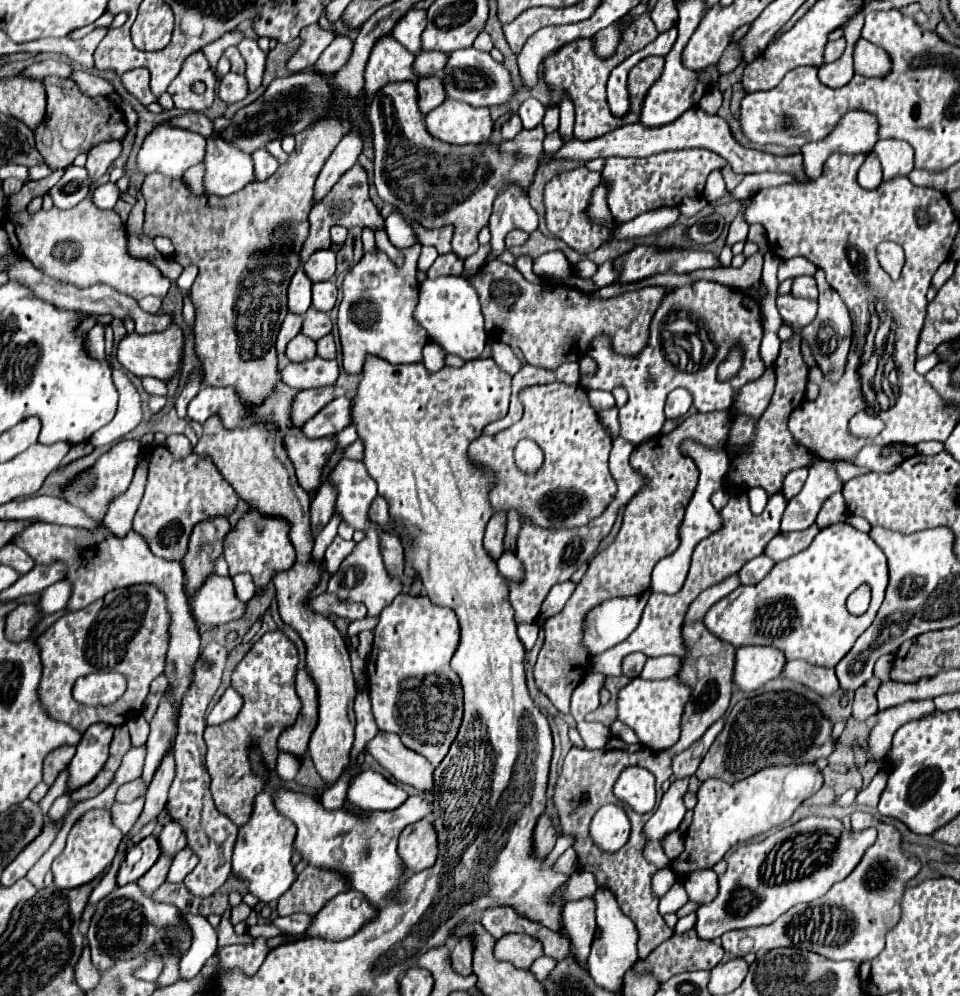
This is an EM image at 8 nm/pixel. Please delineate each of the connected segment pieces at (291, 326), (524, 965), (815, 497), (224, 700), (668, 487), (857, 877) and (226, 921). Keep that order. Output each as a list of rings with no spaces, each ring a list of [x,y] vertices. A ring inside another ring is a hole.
[[[289,313],[285,317],[285,323],[281,325],[281,331],[279,331],[279,337],[277,337],[277,353],[279,353],[279,369],[283,369],[289,361],[285,357],[285,349],[287,349],[287,343],[301,331],[301,325],[303,325],[303,317],[301,315],[295,315],[295,313]]]
[[[507,935],[503,937],[503,941],[499,943],[499,951],[505,953],[495,953],[501,957],[501,961],[509,961],[519,969],[529,969],[529,965],[543,955],[543,947],[539,945],[539,941],[535,941],[533,937],[527,935]]]
[[[817,459],[815,465],[809,467],[809,477],[803,491],[787,503],[781,521],[781,532],[802,531],[811,527],[823,501],[835,491],[841,491],[841,487],[843,481],[839,479],[835,465],[831,461]]]
[[[227,689],[223,693],[223,697],[219,699],[219,703],[211,709],[211,713],[207,715],[207,725],[221,725],[225,721],[229,721],[231,717],[235,717],[235,713],[239,713],[243,707],[243,699],[235,689]]]
[[[729,411],[695,413],[687,417],[675,431],[667,435],[657,435],[635,447],[631,455],[631,465],[635,467],[635,471],[641,471],[645,477],[649,477],[647,487],[629,501],[617,537],[607,549],[603,549],[589,561],[583,579],[577,583],[563,611],[545,621],[545,643],[535,663],[535,681],[537,687],[551,699],[551,703],[561,713],[569,713],[571,695],[591,667],[591,655],[583,649],[581,641],[583,621],[587,613],[595,605],[601,605],[603,601],[613,597],[643,595],[651,585],[651,571],[655,563],[679,547],[679,525],[683,521],[685,507],[695,493],[699,477],[699,469],[693,465],[693,461],[679,453],[679,441],[691,437],[703,445],[725,449],[729,429]]]
[[[855,811],[851,815],[851,825],[877,829],[877,841],[871,845],[871,849],[865,851],[851,877],[843,879],[841,883],[835,883],[831,887],[831,893],[823,895],[819,901],[791,907],[771,925],[725,933],[721,937],[723,949],[737,957],[745,957],[747,953],[757,951],[771,951],[777,947],[795,947],[813,951],[833,961],[849,959],[855,963],[863,963],[875,959],[885,947],[887,931],[891,931],[901,917],[903,893],[907,889],[907,883],[919,873],[921,861],[917,855],[911,855],[901,849],[901,833],[893,825],[881,823],[873,815],[863,811]],[[879,899],[887,901],[889,905],[887,911],[881,911],[881,915],[871,905]]]
[[[229,905],[221,918],[218,928],[216,929],[218,935],[219,947],[232,945],[232,944],[247,944],[253,941],[253,937],[251,937],[247,933],[245,933],[245,942],[244,942],[244,934],[237,935],[235,933],[234,927],[230,922],[231,911],[232,911],[232,907]]]

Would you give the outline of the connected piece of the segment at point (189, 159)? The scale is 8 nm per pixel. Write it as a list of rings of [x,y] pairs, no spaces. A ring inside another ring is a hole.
[[[161,125],[147,135],[147,139],[137,155],[137,165],[145,175],[157,171],[157,173],[163,173],[167,177],[183,177],[183,173],[189,167],[203,161],[205,143],[207,141],[199,133],[191,133],[189,129],[181,129],[175,125]]]

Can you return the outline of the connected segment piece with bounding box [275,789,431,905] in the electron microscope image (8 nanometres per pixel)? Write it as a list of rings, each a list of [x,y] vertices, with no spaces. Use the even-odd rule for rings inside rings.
[[[277,789],[277,809],[295,821],[297,825],[297,837],[295,837],[295,849],[303,853],[303,859],[309,863],[323,867],[323,869],[335,869],[343,873],[351,887],[365,893],[371,903],[379,903],[393,887],[399,885],[401,873],[403,873],[403,861],[397,855],[397,839],[401,831],[423,819],[431,813],[429,801],[425,801],[419,795],[409,797],[399,809],[391,813],[369,813],[369,815],[355,815],[345,809],[337,811],[325,811],[323,805],[313,797],[305,793],[293,793],[287,789]]]

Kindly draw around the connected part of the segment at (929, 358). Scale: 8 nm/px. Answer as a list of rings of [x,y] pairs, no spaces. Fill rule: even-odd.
[[[931,353],[931,355],[925,355],[925,357],[919,357],[917,359],[917,365],[915,365],[915,369],[917,369],[917,373],[919,375],[925,375],[925,373],[929,373],[935,365],[939,365],[941,363],[941,355],[939,353]]]

